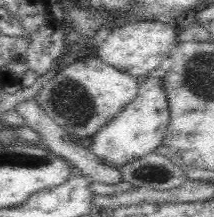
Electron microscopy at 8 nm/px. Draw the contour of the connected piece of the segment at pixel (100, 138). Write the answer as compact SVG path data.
M159 68L153 74L143 75L138 78L138 94L122 112L103 126L93 137L88 150L97 156L104 164L121 168L147 154L160 150L160 145L165 138L170 122L170 110L167 94L163 81L159 76L165 70Z

